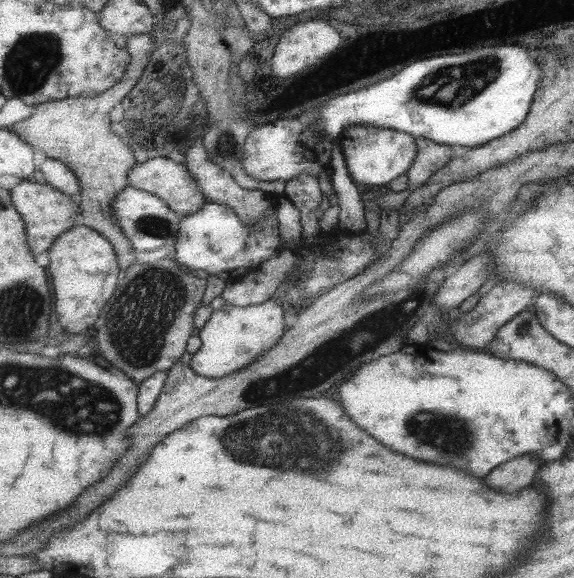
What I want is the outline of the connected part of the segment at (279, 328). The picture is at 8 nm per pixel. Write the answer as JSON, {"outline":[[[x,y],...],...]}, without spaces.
{"outline":[[[266,300],[263,304],[240,307],[227,303],[214,311],[200,329],[202,341],[199,350],[187,360],[191,368],[207,378],[223,378],[254,364],[262,354],[269,352],[281,339],[289,324],[288,311],[282,310],[277,300]]]}

